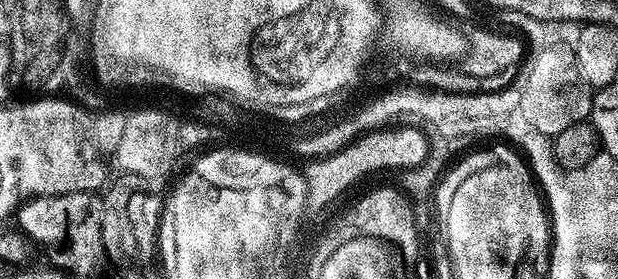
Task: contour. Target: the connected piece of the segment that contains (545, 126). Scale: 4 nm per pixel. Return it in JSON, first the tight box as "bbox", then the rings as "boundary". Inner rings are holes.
{"bbox":[520,50,591,138],"boundary":[[[546,50],[543,53],[535,51],[534,61],[526,72],[526,80],[522,85],[522,107],[520,116],[530,123],[529,127],[541,136],[553,138],[558,136],[568,126],[576,126],[583,123],[590,114],[591,89],[582,81],[582,75],[576,62],[576,54],[567,52],[552,52]]]}

